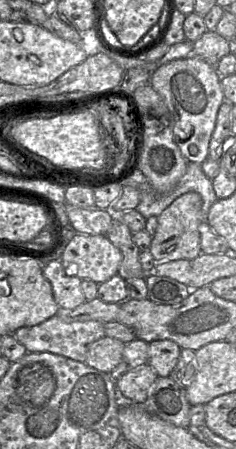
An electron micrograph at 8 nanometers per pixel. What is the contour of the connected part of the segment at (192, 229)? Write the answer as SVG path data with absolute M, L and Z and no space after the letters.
M188 192L175 199L157 217L158 225L149 248L156 262L194 259L202 253L199 233L199 225L202 222L201 207L201 195Z

